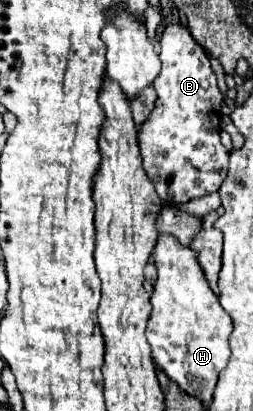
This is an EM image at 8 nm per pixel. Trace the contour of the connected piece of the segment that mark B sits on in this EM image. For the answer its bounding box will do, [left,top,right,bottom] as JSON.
[139,23,229,203]

